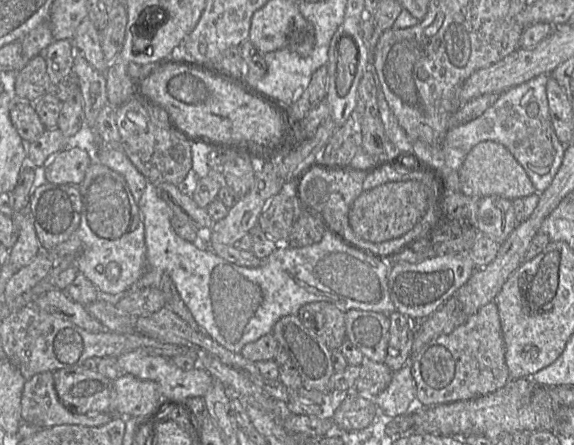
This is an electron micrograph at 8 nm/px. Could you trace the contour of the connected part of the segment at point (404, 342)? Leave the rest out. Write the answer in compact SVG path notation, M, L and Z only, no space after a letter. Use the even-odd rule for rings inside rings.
M398 311L389 315L389 341L384 364L393 372L410 362L411 347L421 321Z

